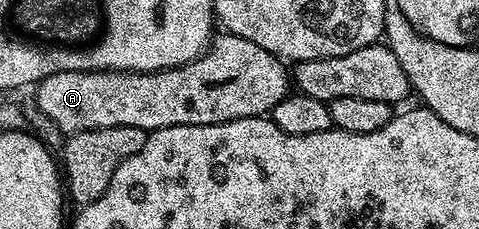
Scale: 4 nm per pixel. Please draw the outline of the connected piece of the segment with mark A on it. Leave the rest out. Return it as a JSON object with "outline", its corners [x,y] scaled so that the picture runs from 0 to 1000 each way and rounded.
{"outline":[[[472,135],[459,148],[407,266],[374,284],[367,301],[332,301],[324,319],[248,319],[242,301],[213,301],[192,319],[113,319],[71,376],[73,459],[132,590],[255,546],[294,555],[309,572],[372,546],[451,546],[564,498],[566,476],[578,467],[578,450],[587,450],[587,432],[595,432],[610,384],[612,354],[601,288],[562,223],[537,205],[537,188],[520,188],[520,170],[503,170],[491,144]]]}

